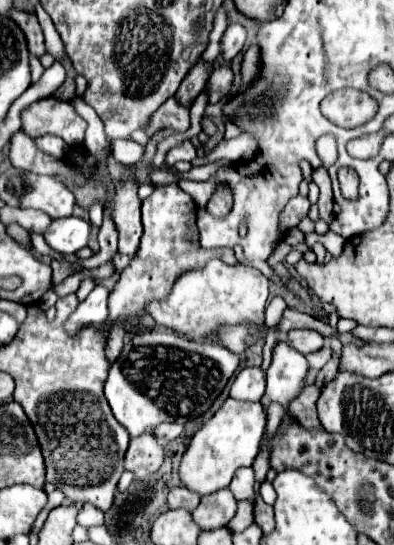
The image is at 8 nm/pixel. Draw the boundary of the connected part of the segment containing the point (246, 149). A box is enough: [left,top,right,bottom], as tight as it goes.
[192,132,258,166]

